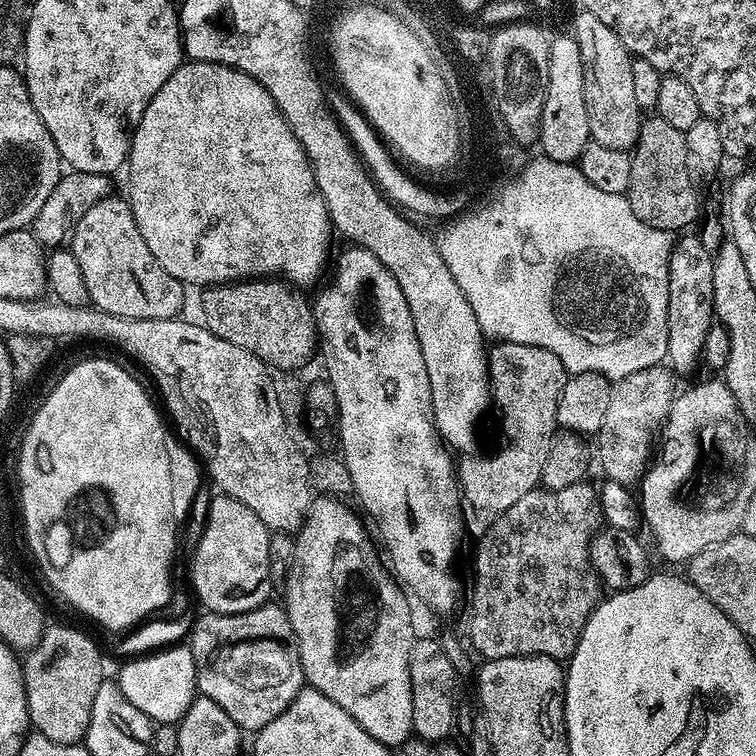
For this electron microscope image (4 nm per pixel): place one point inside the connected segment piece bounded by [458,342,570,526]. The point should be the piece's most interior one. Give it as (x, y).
(526, 381)

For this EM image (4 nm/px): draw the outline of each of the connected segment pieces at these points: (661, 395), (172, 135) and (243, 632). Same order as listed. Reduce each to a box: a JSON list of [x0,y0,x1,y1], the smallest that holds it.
[[594,366,677,486],[126,60,330,286],[190,603,306,734]]

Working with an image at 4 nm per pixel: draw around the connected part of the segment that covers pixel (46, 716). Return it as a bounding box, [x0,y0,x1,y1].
[22,623,106,743]

